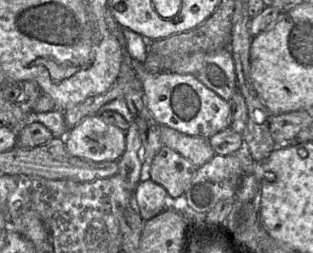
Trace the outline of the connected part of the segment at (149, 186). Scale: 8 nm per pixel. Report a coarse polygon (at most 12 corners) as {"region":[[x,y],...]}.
{"region":[[151,179],[134,189],[139,214],[146,222],[175,200]]}

